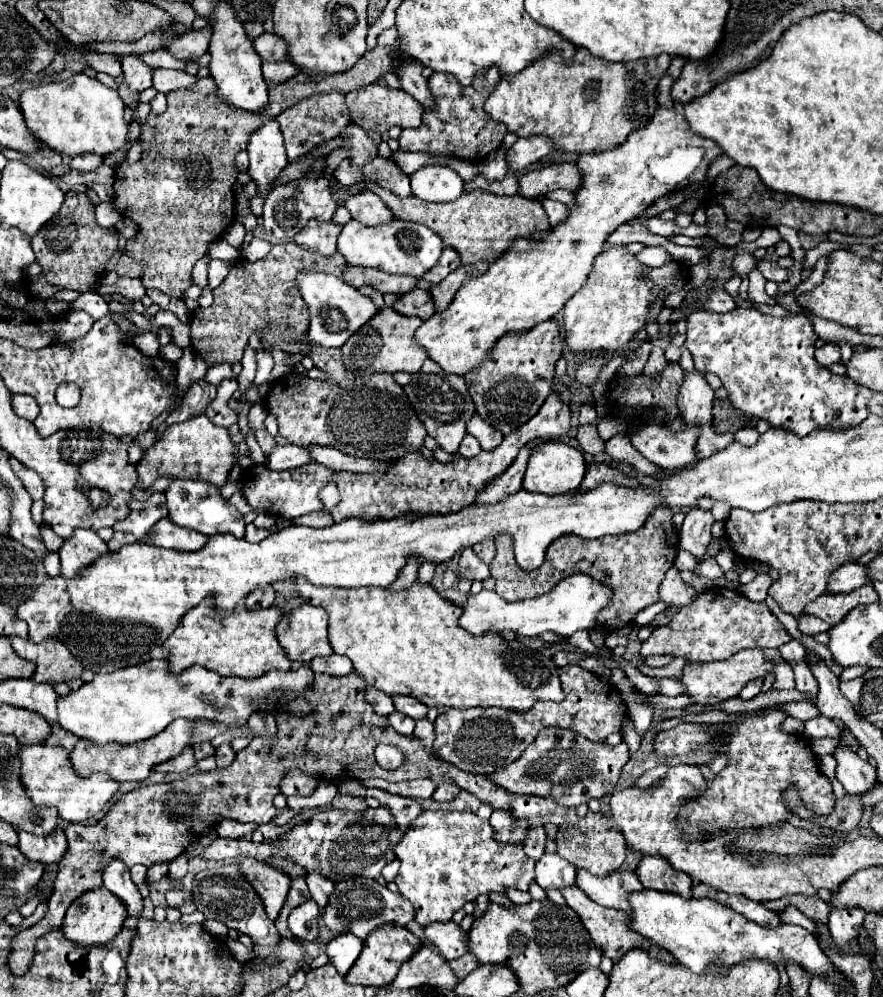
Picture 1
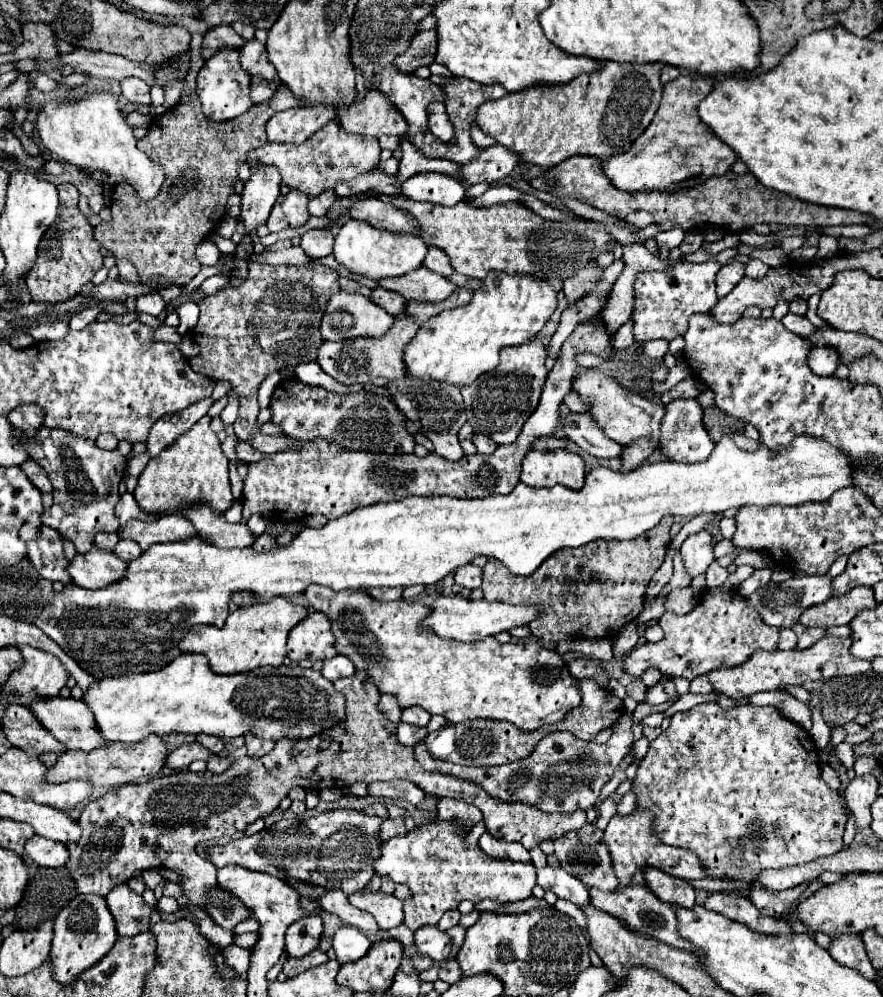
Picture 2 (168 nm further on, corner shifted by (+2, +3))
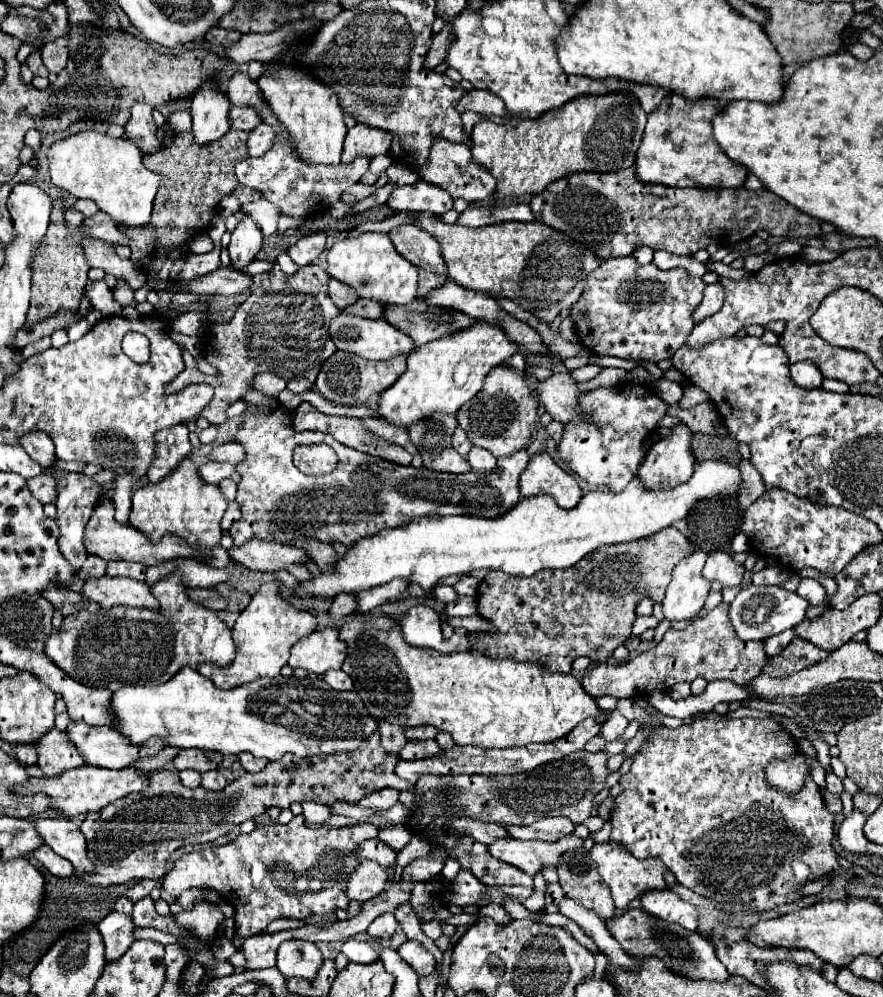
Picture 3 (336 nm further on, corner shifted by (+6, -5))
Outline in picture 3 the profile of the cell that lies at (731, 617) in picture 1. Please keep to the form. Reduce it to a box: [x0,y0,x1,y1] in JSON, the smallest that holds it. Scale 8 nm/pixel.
[582,604,766,698]

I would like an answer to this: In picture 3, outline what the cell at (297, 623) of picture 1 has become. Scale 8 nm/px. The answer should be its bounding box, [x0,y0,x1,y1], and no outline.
[288,628,346,674]

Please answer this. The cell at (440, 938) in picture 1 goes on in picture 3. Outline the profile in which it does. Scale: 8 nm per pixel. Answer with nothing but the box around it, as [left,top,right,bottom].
[398,940,436,976]

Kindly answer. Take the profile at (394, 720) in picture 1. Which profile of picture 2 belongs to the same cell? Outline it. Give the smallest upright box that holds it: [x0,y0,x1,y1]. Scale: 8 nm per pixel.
[396,722,426,746]

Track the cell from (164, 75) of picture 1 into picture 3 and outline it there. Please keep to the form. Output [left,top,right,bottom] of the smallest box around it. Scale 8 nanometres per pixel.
[40,38,68,74]

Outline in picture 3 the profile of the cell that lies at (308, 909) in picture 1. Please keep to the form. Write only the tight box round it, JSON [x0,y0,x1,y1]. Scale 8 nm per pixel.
[276,940,324,980]

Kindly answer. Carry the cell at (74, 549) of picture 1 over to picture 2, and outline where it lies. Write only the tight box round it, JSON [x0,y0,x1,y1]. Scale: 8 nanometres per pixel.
[66,544,126,590]

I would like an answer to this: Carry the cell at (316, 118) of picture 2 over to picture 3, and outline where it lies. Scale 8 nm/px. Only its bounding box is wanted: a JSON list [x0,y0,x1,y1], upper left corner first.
[246,124,274,156]

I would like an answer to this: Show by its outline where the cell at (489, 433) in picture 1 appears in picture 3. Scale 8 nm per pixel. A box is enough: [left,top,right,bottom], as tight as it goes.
[468,446,496,472]

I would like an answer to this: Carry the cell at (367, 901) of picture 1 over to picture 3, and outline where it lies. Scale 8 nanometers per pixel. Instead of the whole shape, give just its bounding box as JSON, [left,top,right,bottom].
[368,914,398,940]

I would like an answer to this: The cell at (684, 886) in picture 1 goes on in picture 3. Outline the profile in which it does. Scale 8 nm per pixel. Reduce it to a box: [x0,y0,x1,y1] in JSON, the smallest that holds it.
[640,890,698,932]

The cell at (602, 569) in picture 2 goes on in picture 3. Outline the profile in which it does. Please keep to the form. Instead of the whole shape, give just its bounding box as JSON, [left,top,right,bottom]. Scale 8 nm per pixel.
[470,528,694,674]

